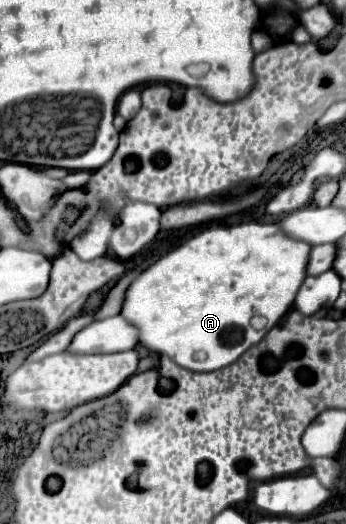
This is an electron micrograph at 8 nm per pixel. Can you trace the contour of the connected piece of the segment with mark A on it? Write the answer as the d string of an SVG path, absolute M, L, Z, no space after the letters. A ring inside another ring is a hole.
M243 222L243 224L237 224L237 226L211 226L211 228L205 228L203 232L199 232L197 236L193 236L191 240L187 240L183 246L175 248L173 252L169 252L167 256L159 258L153 266L149 266L127 290L127 296L125 296L125 304L123 304L123 310L121 310L121 316L125 316L135 328L139 328L139 344L159 352L159 354L167 354L173 362L177 362L179 366L183 368L189 368L189 370L195 370L195 372L213 372L213 370L219 370L219 368L225 368L229 364L233 364L245 350L249 350L251 346L255 346L275 324L279 324L285 314L291 310L293 306L293 300L295 300L295 294L299 290L299 286L303 284L305 276L307 276L307 262L309 262L309 252L311 252L311 246L305 244L305 242L299 242L299 240L293 240L289 236L285 236L283 228L277 226L275 222L273 224L263 224L263 222ZM261 318L261 330L257 328L255 320Z

